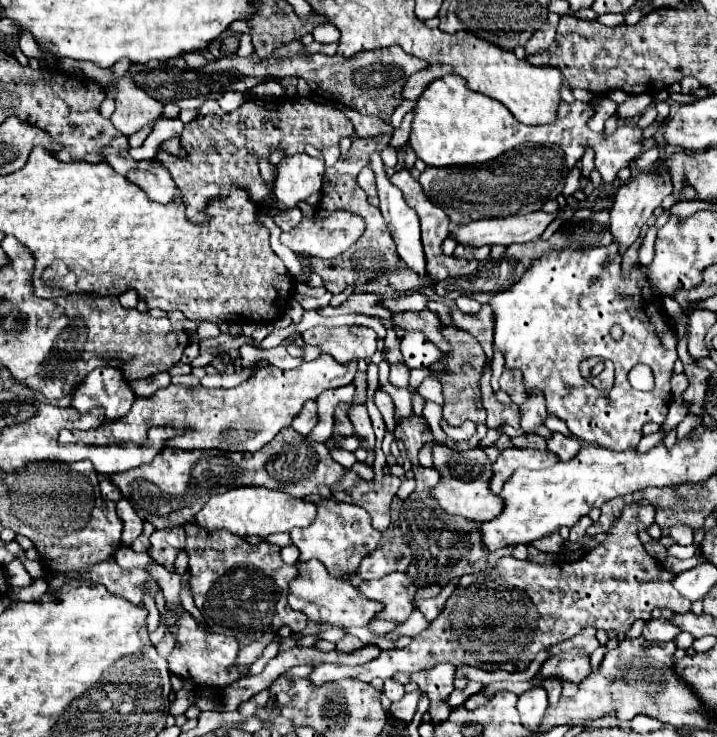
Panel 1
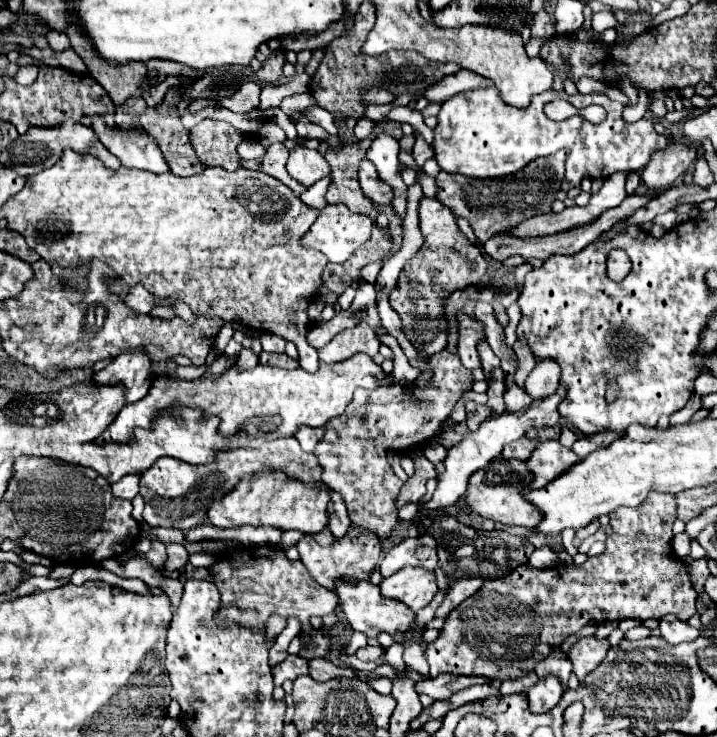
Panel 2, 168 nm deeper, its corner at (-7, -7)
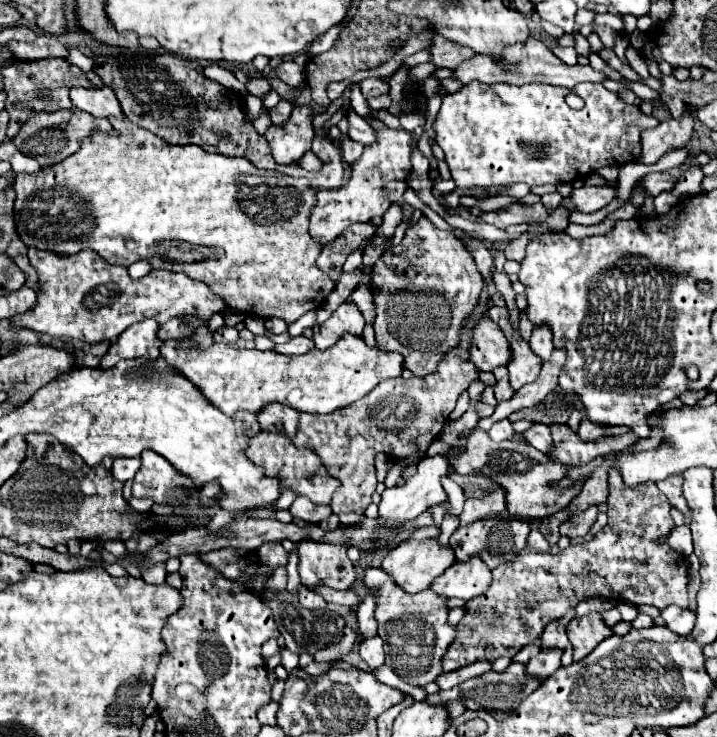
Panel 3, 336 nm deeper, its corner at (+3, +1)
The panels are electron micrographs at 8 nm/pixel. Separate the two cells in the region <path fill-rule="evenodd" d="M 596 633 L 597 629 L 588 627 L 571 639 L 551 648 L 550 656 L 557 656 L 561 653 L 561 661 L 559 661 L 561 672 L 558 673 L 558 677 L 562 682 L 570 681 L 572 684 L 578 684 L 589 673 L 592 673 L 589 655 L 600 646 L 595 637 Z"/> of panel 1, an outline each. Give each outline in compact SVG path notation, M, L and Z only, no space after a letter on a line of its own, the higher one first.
M588 627L582 629L577 635L571 637L571 639L567 639L566 641L553 646L550 651L550 656L557 656L560 652L563 652L563 650L575 648L580 649L584 653L591 654L600 646L597 637L595 637L596 633L597 629L595 628Z
M580 649L563 650L559 667L561 672L558 677L562 682L570 681L572 684L578 684L592 673L590 665L590 654L584 653Z

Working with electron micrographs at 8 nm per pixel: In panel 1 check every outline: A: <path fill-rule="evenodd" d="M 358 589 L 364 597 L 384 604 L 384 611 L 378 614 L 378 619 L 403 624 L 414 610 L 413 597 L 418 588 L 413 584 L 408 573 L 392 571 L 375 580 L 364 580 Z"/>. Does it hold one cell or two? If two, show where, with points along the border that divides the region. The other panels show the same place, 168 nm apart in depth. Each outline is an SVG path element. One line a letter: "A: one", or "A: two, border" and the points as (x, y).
A: one

